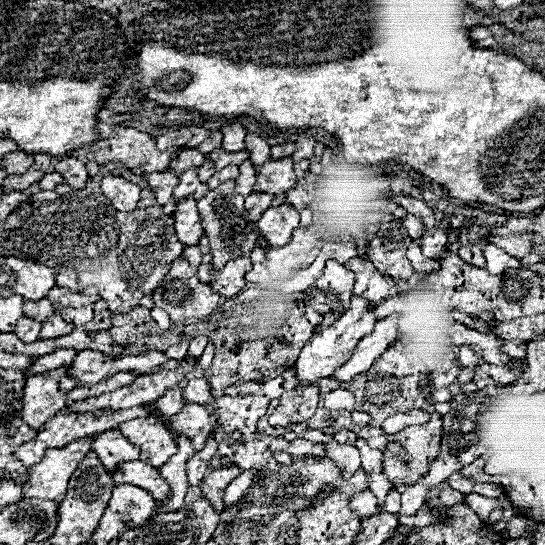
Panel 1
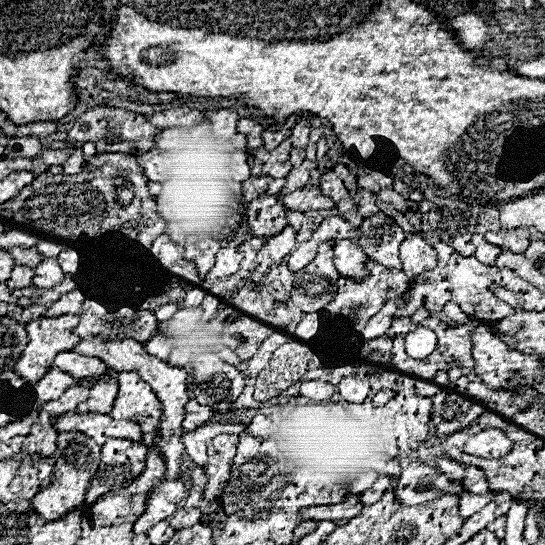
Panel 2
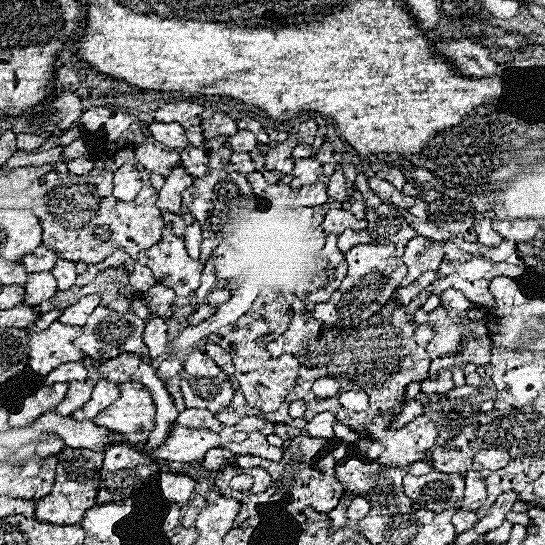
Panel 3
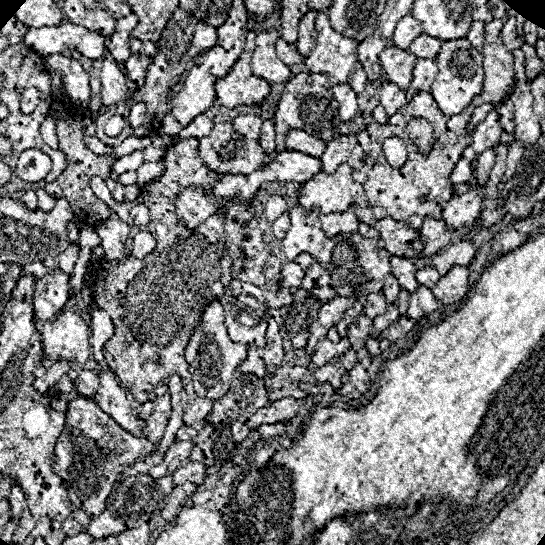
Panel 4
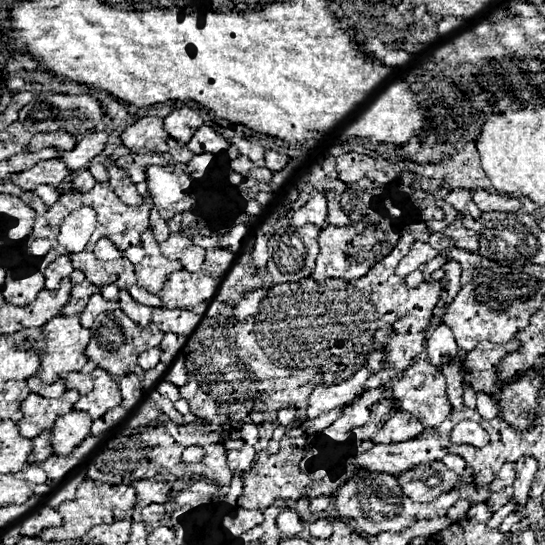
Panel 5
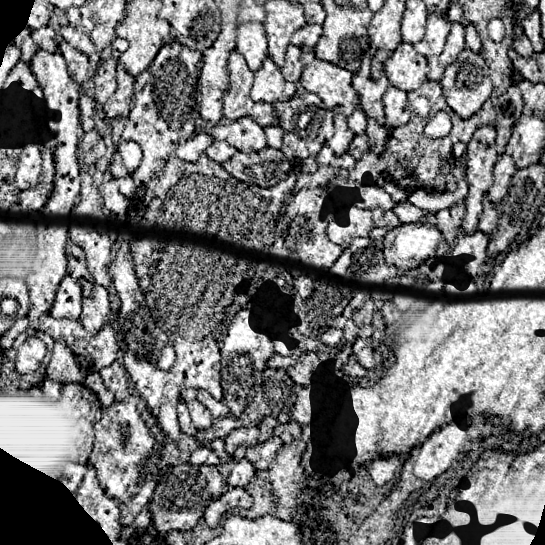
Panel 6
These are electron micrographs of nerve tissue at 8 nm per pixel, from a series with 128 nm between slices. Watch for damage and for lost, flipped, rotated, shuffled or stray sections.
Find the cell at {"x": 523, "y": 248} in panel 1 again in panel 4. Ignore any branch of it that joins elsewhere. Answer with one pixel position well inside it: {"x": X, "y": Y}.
{"x": 180, "y": 492}

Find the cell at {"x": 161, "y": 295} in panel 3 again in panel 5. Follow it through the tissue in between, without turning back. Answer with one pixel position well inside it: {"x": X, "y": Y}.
{"x": 248, "y": 360}

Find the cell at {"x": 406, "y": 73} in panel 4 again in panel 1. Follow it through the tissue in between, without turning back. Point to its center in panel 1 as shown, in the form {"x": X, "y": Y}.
{"x": 55, "y": 327}

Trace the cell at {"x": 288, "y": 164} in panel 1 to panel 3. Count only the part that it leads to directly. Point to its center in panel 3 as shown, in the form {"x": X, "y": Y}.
{"x": 280, "y": 159}

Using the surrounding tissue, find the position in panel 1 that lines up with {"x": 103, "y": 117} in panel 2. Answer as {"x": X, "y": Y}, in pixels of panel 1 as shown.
{"x": 106, "y": 146}

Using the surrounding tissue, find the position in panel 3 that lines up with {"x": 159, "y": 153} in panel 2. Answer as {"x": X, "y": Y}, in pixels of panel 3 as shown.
{"x": 163, "y": 143}

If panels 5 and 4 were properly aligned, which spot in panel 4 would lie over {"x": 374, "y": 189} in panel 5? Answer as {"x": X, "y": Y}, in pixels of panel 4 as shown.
{"x": 252, "y": 415}

